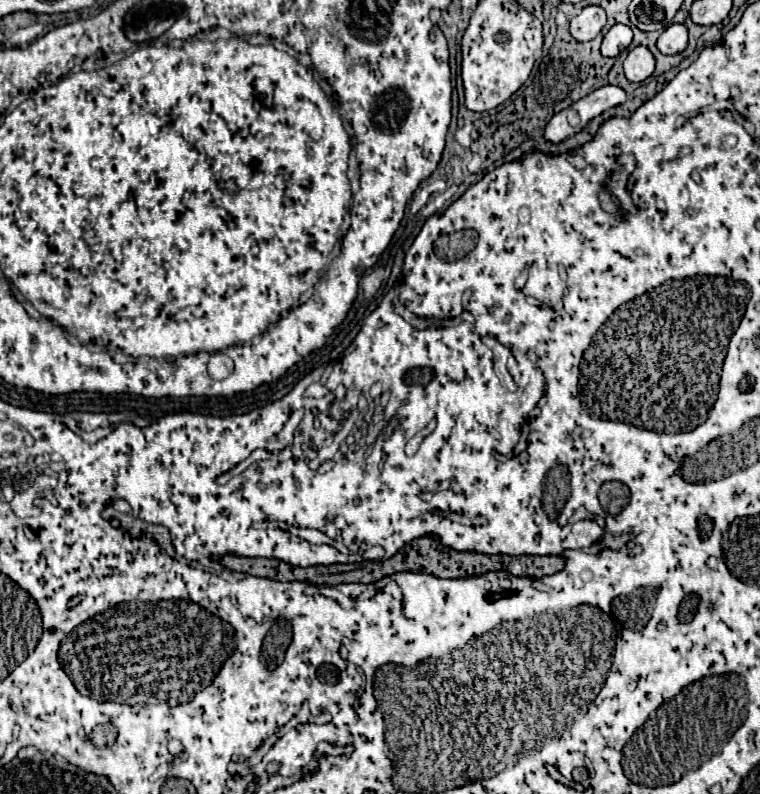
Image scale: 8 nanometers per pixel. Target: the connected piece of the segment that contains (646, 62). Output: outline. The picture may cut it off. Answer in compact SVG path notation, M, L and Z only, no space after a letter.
M636 46L624 60L624 74L630 82L644 82L654 72L654 56L648 48Z

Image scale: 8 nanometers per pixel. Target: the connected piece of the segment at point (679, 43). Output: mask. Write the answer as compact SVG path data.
M684 24L668 26L658 38L658 50L666 56L682 54L688 48L688 30Z

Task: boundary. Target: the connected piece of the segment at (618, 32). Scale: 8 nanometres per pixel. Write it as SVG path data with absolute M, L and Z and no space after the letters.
M616 24L606 32L606 36L602 40L602 56L616 58L622 50L626 50L630 46L630 42L632 42L630 26Z

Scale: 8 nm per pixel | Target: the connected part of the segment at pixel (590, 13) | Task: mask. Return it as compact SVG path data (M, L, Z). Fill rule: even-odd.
M586 6L578 16L572 18L570 22L570 34L578 42L588 42L594 40L606 24L606 14L600 6Z

